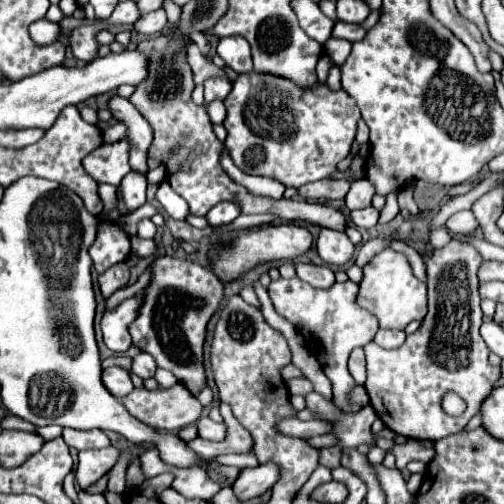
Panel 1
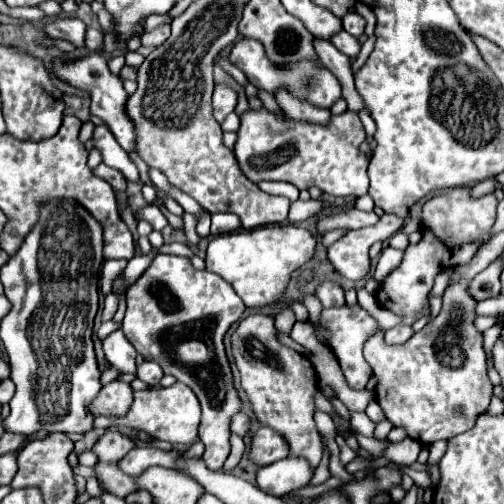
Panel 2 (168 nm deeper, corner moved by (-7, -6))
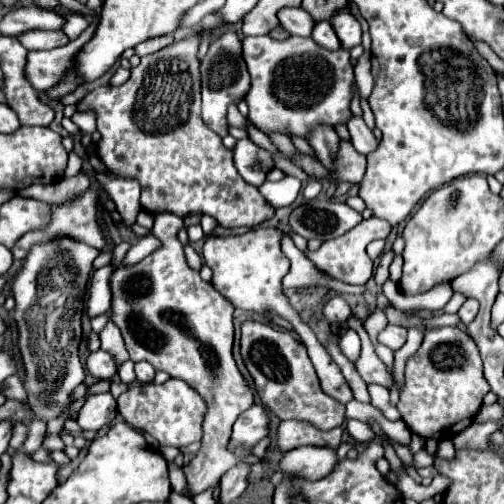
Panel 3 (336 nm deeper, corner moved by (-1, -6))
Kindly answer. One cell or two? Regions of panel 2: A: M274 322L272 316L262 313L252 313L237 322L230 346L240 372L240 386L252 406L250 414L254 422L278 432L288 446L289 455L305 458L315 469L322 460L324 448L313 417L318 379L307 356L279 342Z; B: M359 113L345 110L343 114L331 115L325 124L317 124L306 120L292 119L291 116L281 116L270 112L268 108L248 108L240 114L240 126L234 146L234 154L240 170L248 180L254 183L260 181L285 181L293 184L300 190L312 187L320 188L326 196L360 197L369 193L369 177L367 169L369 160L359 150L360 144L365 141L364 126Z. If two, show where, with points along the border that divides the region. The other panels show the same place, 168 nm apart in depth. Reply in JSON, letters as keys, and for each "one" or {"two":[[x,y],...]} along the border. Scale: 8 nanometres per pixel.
{"A":"one","B":"one"}

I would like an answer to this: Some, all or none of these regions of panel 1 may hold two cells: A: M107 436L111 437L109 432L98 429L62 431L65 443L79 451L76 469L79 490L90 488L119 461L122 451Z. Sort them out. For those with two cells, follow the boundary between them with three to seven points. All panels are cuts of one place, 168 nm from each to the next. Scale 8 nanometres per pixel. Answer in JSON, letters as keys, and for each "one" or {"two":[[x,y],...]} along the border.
{"A":{"two":[[114,443],[104,447],[86,448],[79,451]]}}

